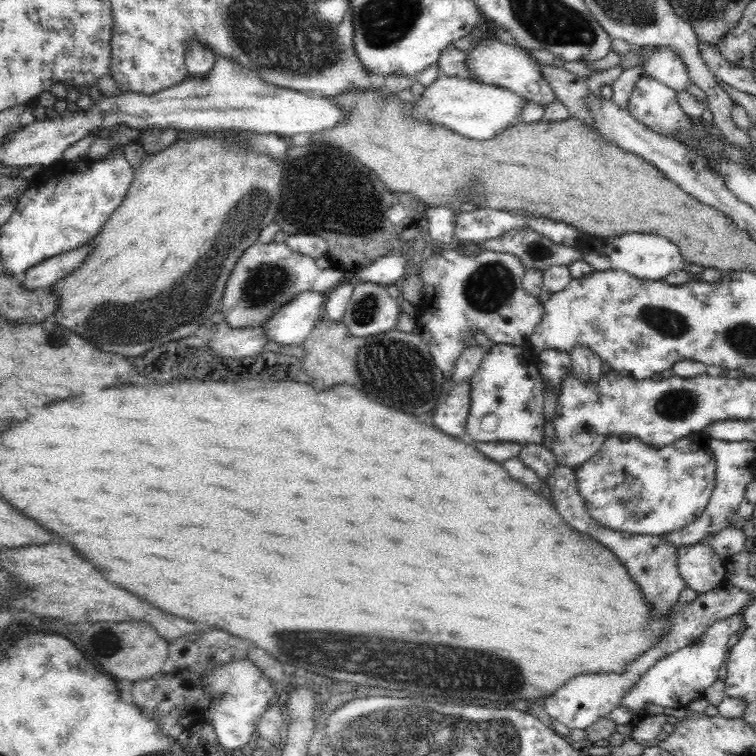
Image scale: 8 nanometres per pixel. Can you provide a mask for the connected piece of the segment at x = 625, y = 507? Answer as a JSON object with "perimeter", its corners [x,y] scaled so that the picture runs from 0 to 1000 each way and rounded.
{"perimeter":[[[807,575],[794,595],[766,619],[761,620],[763,649],[771,659],[778,680],[802,698],[831,706],[882,708],[915,693],[931,677],[946,640],[946,606],[934,585],[915,577],[894,581],[886,590],[872,594],[857,590],[844,578],[823,583]]]}

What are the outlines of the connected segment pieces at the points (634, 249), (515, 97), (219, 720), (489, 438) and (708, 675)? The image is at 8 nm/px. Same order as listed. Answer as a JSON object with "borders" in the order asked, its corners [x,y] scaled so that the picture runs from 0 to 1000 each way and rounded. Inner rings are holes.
{"borders":[[[[824,310],[817,315],[774,312],[763,325],[776,347],[788,358],[823,357],[853,372],[880,370],[888,360],[902,357],[902,337],[886,317],[865,310]]],[[[583,98],[549,138],[550,160],[585,165],[612,183],[644,187],[688,164],[688,149],[701,134],[664,114]]],[[[315,872],[300,880],[288,880],[271,894],[269,905],[280,919],[280,931],[269,946],[269,952],[283,960],[295,992],[308,997],[319,995],[333,979],[343,951],[356,934],[357,923],[365,918],[362,906],[331,872]]],[[[696,454],[688,458],[655,456],[642,467],[632,489],[620,500],[623,511],[623,536],[618,553],[618,574],[628,586],[680,585],[690,589],[716,587],[720,579],[720,525],[717,525],[718,501],[714,496],[710,471]],[[653,550],[653,569],[640,566],[640,553]]],[[[979,812],[947,821],[931,840],[917,852],[889,861],[866,876],[847,897],[833,907],[833,913],[820,923],[817,938],[831,938],[839,946],[836,955],[844,956],[852,948],[862,946],[854,935],[858,931],[877,938],[906,937],[918,926],[931,923],[931,914],[950,899],[950,886],[960,877],[963,849],[976,836],[983,817]]]]}

